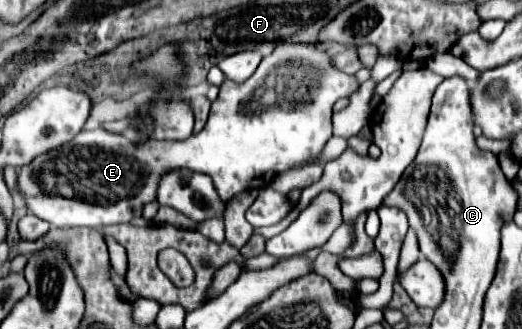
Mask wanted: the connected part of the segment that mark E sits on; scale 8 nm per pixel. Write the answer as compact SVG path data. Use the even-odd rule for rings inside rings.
M280 43L268 57L262 59L262 63L258 65L256 73L244 81L244 83L234 83L234 81L224 81L222 87L220 87L220 95L218 99L212 103L212 111L210 111L210 117L208 117L208 123L206 127L184 139L184 141L140 141L136 145L136 141L132 139L126 139L124 135L116 135L116 133L110 133L106 129L94 129L94 131L80 131L74 141L62 145L60 149L54 149L52 153L46 153L44 157L36 157L36 161L32 161L32 165L24 165L24 169L20 169L18 173L18 185L20 185L20 193L26 197L26 203L28 203L28 211L60 229L68 229L68 227L102 227L102 225L116 225L116 223L130 223L134 217L140 217L142 215L142 207L150 201L156 201L156 191L158 191L158 183L160 183L160 177L164 177L166 173L174 171L174 169L192 169L192 171L198 171L198 173L206 173L212 177L214 185L216 185L216 191L220 193L220 197L224 201L230 201L234 195L246 191L248 187L252 187L252 183L256 183L256 189L262 189L266 185L270 185L270 181L274 179L274 175L288 171L292 167L298 167L300 163L308 161L310 157L316 157L320 155L322 147L326 145L326 141L332 137L332 107L338 99L342 97L350 97L352 93L356 93L360 89L360 83L356 81L356 75L346 75L342 73L340 69L336 69L332 65L332 57L328 51L322 51L318 49L316 45L312 43Z

